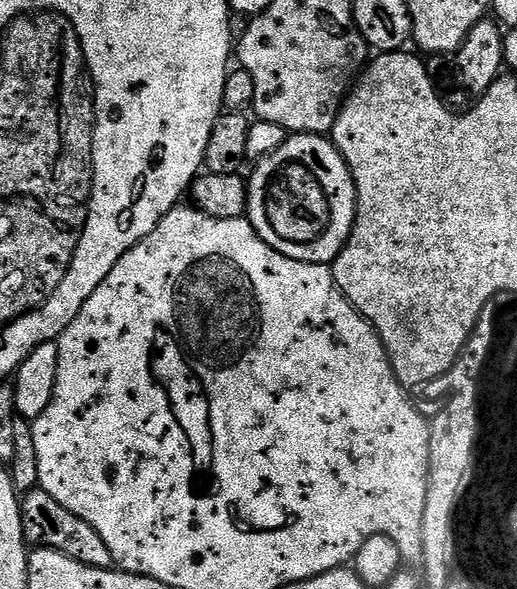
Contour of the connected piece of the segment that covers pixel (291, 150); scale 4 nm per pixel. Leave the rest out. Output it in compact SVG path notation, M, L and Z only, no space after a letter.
M318 133L291 134L284 140L282 147L278 147L278 151L274 154L274 161L277 161L277 164L269 172L267 167L264 166L267 164L260 163L253 168L257 169L253 171L252 177L247 178L251 205L246 214L246 219L257 231L259 237L268 246L274 247L274 251L278 251L290 259L298 259L302 263L331 266L332 262L336 260L336 256L342 251L342 247L348 242L348 237L352 233L352 224L356 218L356 185L352 181L352 173L348 170L348 164L345 163L343 155L336 150L336 146L332 144L331 140Z

